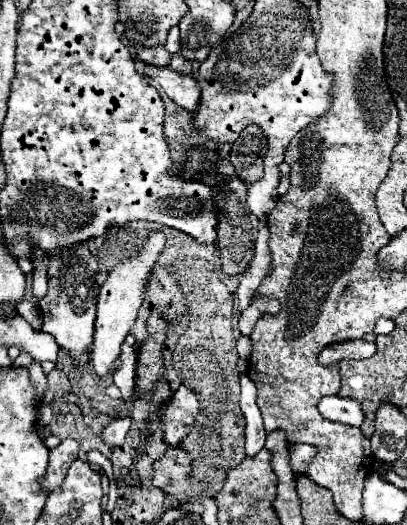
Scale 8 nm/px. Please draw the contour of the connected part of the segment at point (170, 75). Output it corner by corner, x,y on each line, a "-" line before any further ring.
142,64
144,74
154,80
168,98
186,110
196,110
200,102
200,88
192,76
180,76
170,68
158,68
152,64

